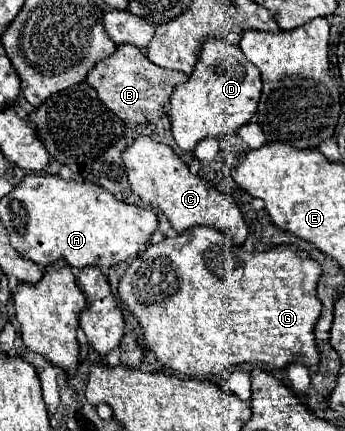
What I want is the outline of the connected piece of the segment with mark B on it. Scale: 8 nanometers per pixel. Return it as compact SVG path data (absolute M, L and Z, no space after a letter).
M117 46L115 54L99 62L87 76L87 84L99 94L99 100L123 122L131 126L145 126L157 122L165 114L171 92L177 84L183 84L187 76L183 72L165 70L147 60L137 46Z

